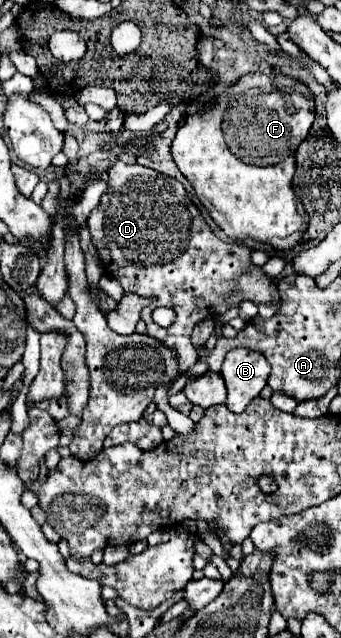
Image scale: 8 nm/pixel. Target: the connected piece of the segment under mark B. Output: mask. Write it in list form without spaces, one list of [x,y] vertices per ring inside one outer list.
[[[232,349],[222,363],[220,375],[228,389],[226,407],[232,413],[240,413],[266,387],[270,363],[258,351]]]

